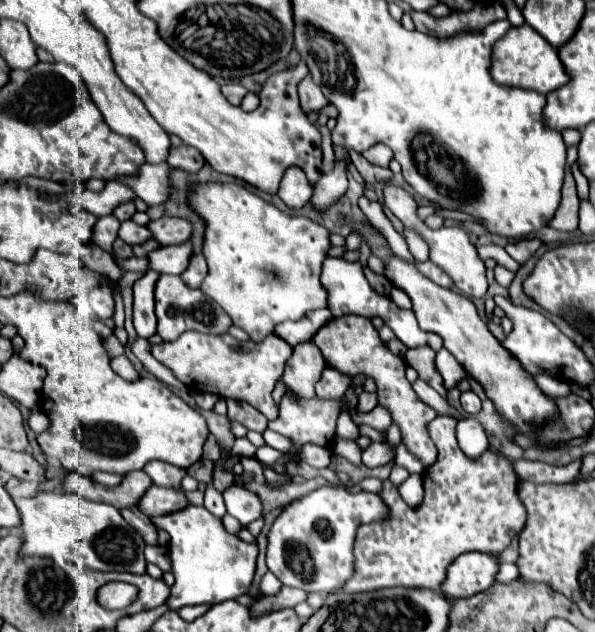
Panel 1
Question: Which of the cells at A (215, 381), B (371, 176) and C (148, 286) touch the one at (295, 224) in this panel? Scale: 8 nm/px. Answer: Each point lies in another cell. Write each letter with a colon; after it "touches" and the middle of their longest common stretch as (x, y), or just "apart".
A: touches (262, 340)
B: apart
C: apart

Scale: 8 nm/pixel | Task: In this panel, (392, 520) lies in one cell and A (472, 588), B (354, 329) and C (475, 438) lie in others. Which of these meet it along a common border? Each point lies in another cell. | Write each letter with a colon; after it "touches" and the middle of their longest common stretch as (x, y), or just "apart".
A: touches (461, 555)
B: touches (432, 442)
C: touches (462, 450)

